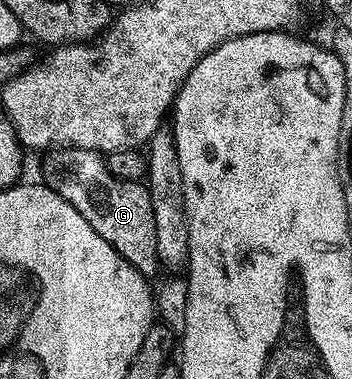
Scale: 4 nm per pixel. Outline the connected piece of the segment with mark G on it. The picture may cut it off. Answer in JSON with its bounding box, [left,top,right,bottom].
[44,148,159,278]

